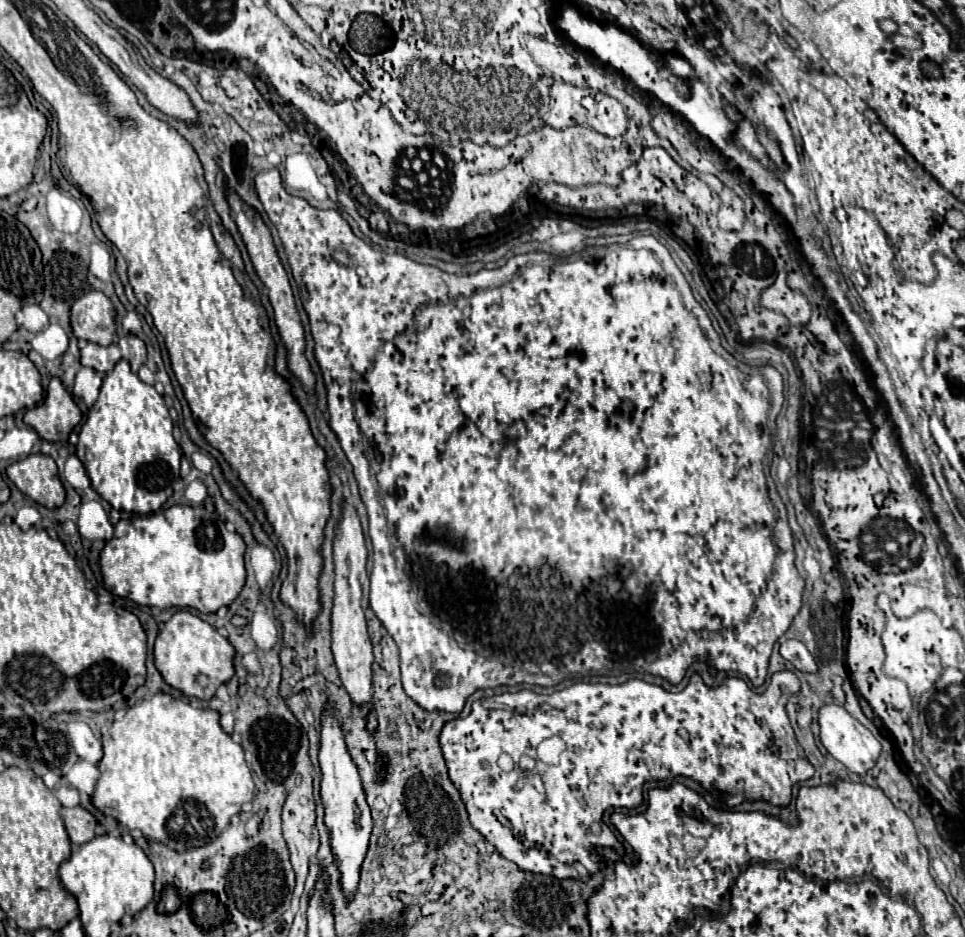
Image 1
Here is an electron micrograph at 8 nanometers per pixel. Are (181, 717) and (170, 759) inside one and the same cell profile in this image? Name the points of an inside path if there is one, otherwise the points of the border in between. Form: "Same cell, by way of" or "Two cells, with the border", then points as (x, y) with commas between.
Same cell, by way of (171, 759)

